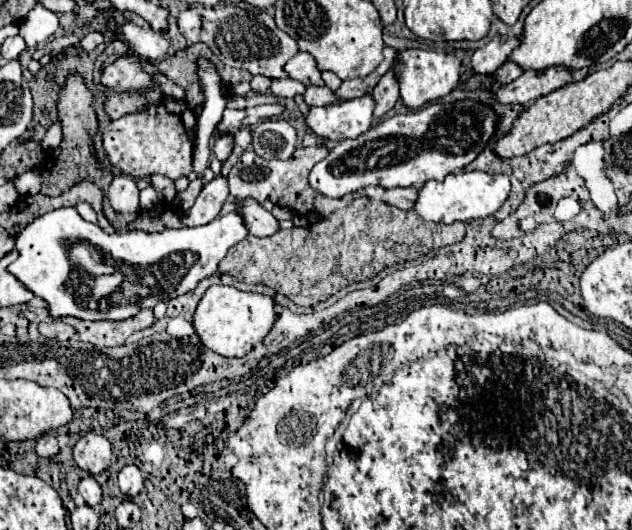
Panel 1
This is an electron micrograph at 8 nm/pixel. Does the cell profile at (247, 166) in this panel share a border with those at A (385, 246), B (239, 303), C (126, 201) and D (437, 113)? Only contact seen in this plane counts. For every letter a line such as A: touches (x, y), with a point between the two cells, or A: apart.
A: touches (343, 206)
B: apart
C: apart
D: touches (318, 191)

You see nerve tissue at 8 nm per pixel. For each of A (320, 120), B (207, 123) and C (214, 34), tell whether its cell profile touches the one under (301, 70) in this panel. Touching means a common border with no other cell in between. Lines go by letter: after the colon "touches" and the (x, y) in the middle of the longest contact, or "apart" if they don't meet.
A: apart
B: apart
C: touches (285, 63)

